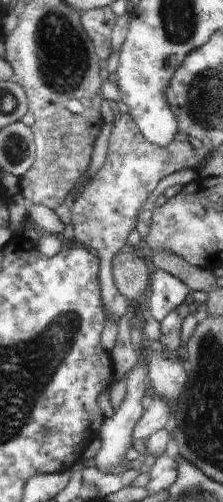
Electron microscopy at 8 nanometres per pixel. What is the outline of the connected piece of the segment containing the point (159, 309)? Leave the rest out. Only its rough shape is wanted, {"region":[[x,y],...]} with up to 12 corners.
{"region":[[154,268],[148,314],[161,322],[189,296],[177,277]]}

